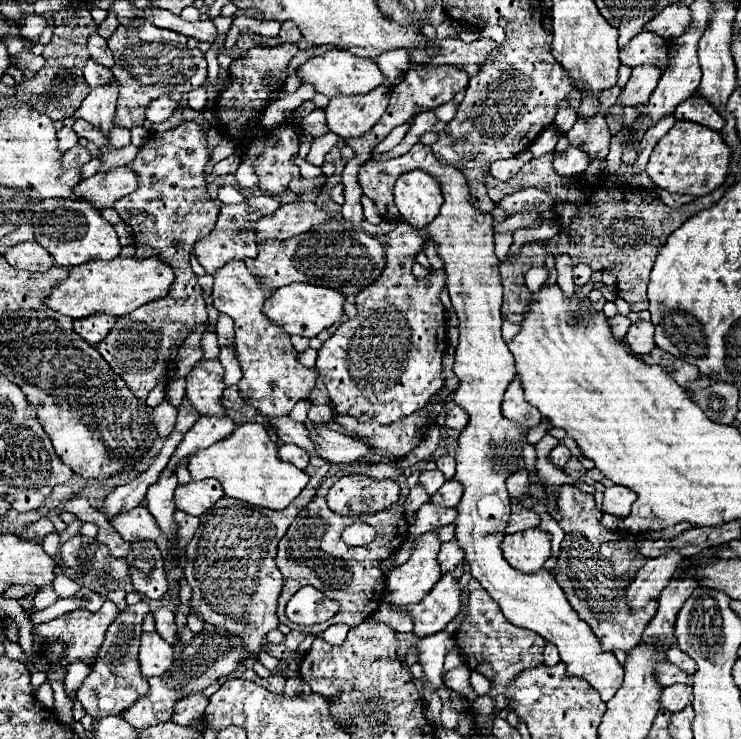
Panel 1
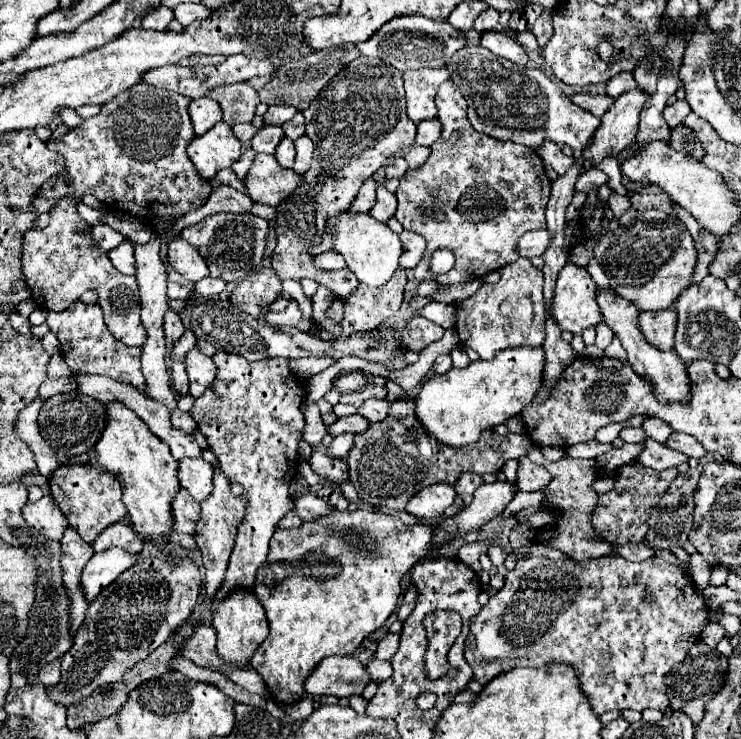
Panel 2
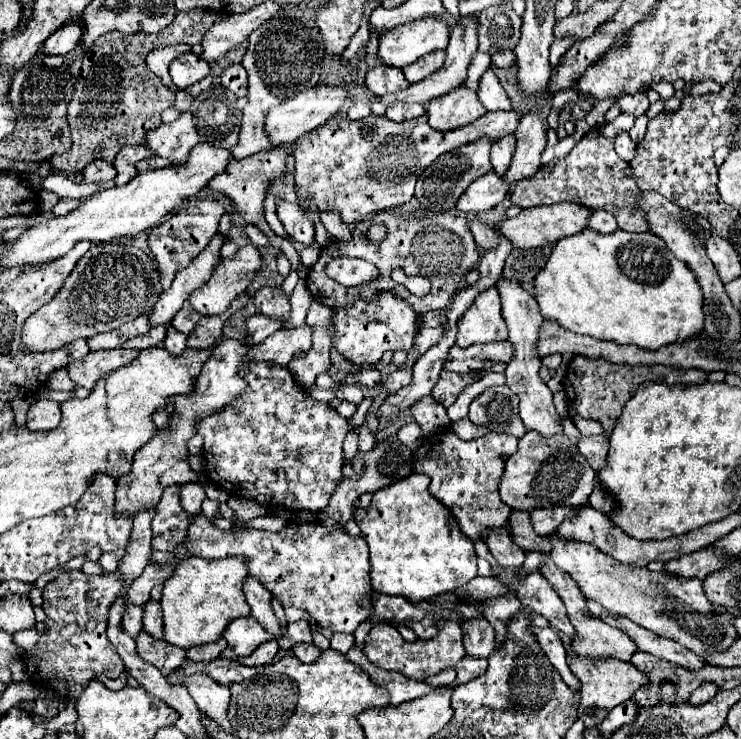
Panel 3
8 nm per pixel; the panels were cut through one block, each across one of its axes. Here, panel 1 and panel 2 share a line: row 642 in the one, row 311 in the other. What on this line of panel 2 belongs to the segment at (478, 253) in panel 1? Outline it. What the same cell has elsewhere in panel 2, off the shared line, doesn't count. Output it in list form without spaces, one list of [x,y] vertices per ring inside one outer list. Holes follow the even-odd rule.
[[[566,262],[558,274],[556,298],[552,306],[552,316],[562,330],[580,334],[582,330],[602,322],[596,304],[598,286],[586,272],[586,268]]]

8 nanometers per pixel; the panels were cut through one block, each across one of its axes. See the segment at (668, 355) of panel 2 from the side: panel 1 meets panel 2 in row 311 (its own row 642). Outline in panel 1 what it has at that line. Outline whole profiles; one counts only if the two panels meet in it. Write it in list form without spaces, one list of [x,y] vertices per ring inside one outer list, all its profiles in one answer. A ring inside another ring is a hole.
[[[562,484],[556,498],[556,512],[562,516],[558,524],[564,530],[564,540],[560,544],[558,554],[558,574],[556,580],[568,596],[568,602],[578,612],[578,616],[590,624],[594,634],[598,636],[604,650],[624,650],[634,648],[642,640],[642,632],[656,614],[658,600],[650,600],[642,610],[632,612],[626,604],[626,574],[636,574],[648,558],[640,556],[636,544],[640,536],[610,530],[600,524],[602,512],[596,510],[592,494],[578,490],[572,484]]]

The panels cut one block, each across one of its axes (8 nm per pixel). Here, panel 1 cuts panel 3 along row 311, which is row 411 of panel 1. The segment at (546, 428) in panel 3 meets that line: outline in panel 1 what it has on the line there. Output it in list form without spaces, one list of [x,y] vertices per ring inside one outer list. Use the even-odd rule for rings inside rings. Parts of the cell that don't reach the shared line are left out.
[[[512,380],[506,394],[504,394],[504,402],[502,402],[502,414],[520,424],[520,426],[526,426],[526,428],[532,428],[536,424],[540,424],[542,416],[538,412],[538,408],[530,406],[526,400],[524,400],[524,390],[522,390],[522,384],[520,380]]]

